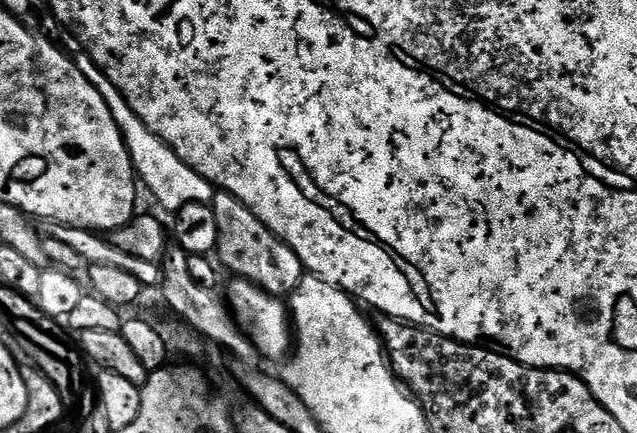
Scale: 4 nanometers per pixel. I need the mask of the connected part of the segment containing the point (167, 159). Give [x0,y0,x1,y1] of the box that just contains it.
[79,57,215,213]

